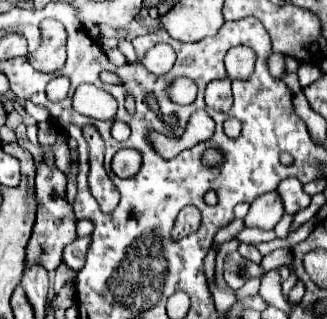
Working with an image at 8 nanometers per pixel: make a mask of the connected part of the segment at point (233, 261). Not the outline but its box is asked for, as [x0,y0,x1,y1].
[224,252,264,280]

